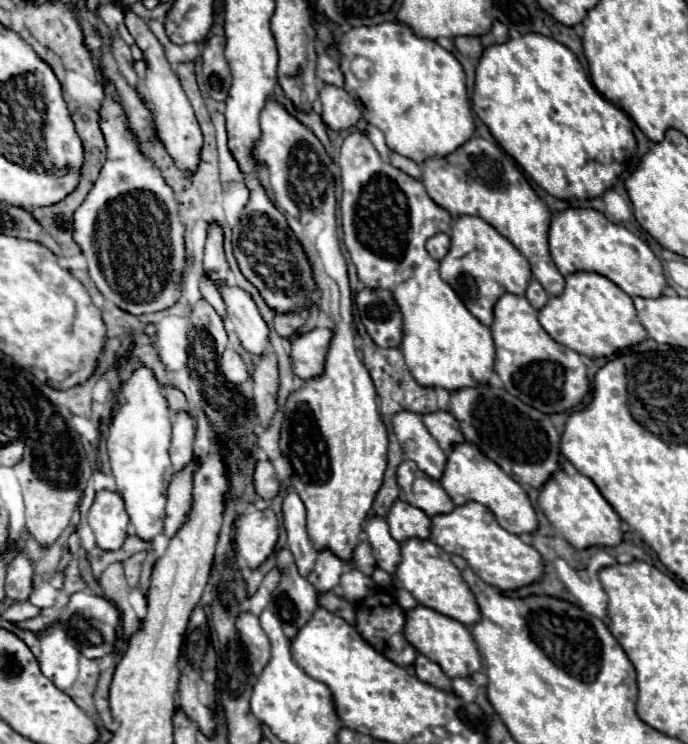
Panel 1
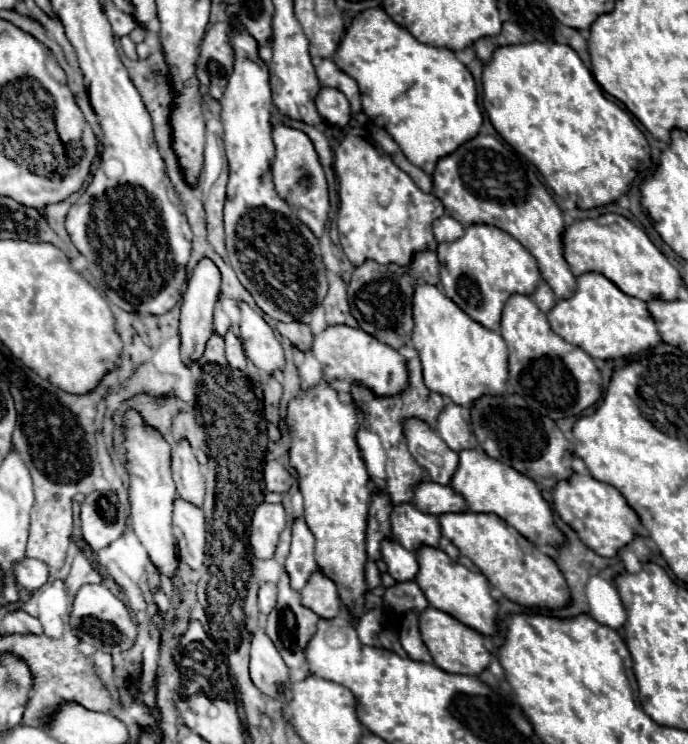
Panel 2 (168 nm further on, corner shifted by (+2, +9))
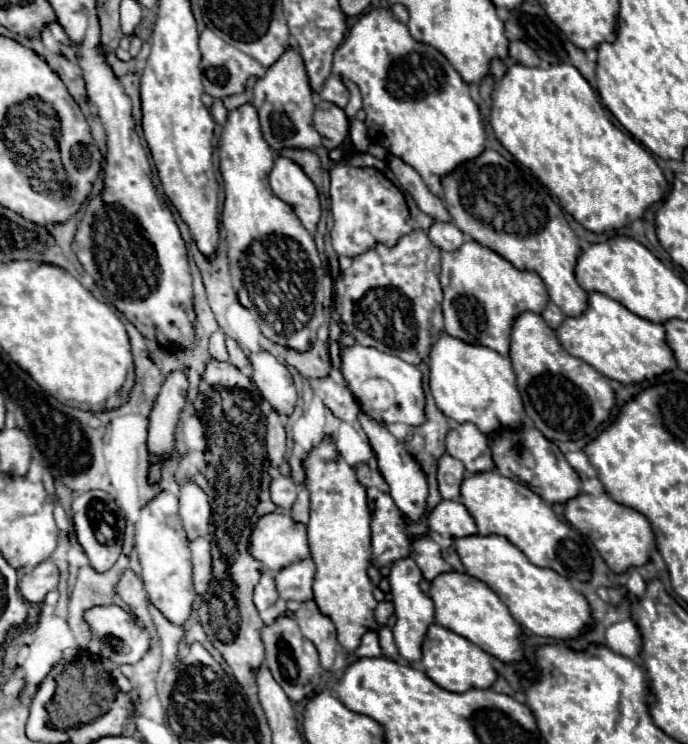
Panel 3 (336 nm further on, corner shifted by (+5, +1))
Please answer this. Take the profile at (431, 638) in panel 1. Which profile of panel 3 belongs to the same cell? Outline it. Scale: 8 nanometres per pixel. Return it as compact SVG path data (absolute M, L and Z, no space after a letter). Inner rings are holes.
M430 624L426 632L426 640L422 644L422 668L429 678L432 678L438 686L450 690L450 692L462 693L470 688L490 688L496 680L496 672L490 664L490 654L480 650L476 644L466 640L464 636L440 626Z

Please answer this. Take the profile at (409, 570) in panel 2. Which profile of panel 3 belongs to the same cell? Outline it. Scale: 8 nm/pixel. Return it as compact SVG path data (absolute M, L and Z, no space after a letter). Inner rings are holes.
M410 558L396 560L390 568L388 582L392 588L392 604L396 608L396 618L398 618L396 626L392 628L394 642L398 646L400 656L406 658L410 664L416 664L422 660L422 640L424 640L428 626L434 622L434 604L430 596L420 590L420 580L422 580L422 572L416 566L416 562Z

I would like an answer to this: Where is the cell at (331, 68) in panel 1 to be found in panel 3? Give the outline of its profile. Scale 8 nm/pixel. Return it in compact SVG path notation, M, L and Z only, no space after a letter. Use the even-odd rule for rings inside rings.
M330 76L330 78L326 80L326 84L324 84L322 90L318 92L318 96L320 96L322 100L334 102L334 104L340 106L340 108L346 108L346 104L348 104L348 90L346 90L346 86L342 84L342 80L336 78L336 76Z

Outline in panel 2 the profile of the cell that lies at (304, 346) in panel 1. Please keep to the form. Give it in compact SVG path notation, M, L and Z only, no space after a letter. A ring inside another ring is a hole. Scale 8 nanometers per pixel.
M329 326L313 338L313 356L321 362L325 376L347 380L351 384L361 384L369 388L375 396L399 396L409 388L407 360L391 346L381 344L377 338L361 332L361 328L349 326Z

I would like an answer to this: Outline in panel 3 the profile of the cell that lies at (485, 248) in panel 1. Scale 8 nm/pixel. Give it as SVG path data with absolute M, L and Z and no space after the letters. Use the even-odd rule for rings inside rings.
M466 240L454 252L442 252L440 282L444 290L444 330L468 344L488 346L508 356L510 326L520 312L542 312L548 292L542 278L530 270L514 268L506 258L488 246Z

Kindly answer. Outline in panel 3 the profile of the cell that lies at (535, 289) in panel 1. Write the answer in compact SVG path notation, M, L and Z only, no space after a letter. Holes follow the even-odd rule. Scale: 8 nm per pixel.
M548 302L546 308L544 308L544 312L542 312L542 318L546 320L546 324L548 324L550 328L558 328L560 322L564 320L564 314L562 314L562 310L560 310L556 304Z

